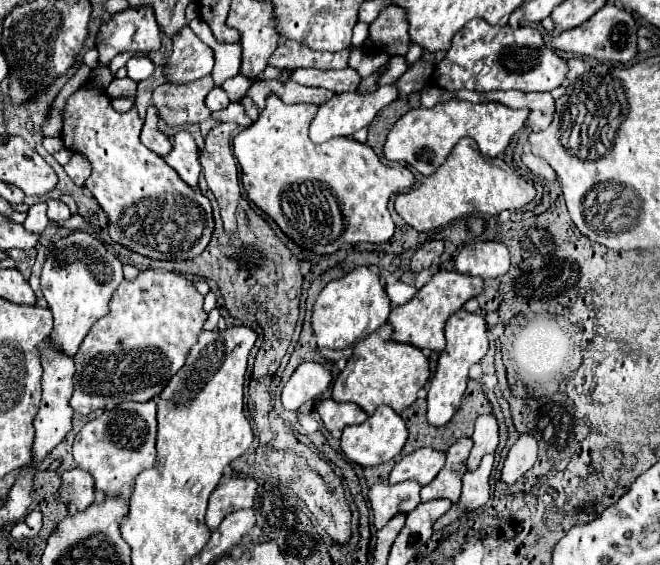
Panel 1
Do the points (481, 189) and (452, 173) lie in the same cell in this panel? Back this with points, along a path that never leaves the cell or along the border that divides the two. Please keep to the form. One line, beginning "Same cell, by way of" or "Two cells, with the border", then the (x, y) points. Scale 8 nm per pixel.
Same cell, by way of (468, 185)

